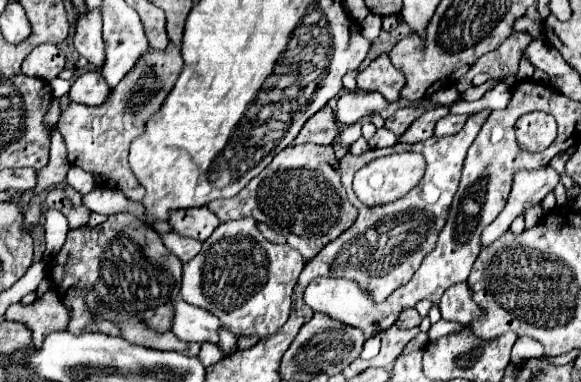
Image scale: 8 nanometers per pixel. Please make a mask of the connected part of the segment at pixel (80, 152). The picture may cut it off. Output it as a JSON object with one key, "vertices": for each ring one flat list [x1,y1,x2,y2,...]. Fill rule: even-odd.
{"vertices":[[168,44,164,52,154,52,152,48,136,62,136,68,124,76,124,80,110,92,108,102,100,106,84,106,70,102,66,112,58,120,58,130,64,136,68,148,70,164,94,174,94,182,100,188,114,190,132,190,138,186,136,176,132,176,128,164,128,148,130,142,144,132,144,124,148,116,154,116,164,104,168,92,176,84,176,76,180,76,184,68,184,60,180,56,180,48,176,44]]}

